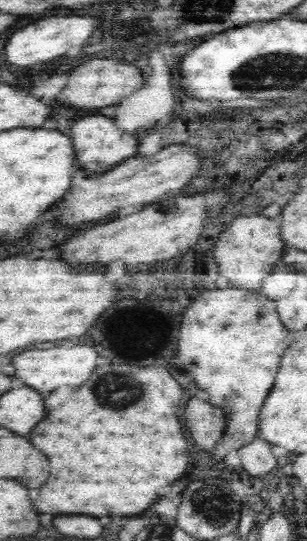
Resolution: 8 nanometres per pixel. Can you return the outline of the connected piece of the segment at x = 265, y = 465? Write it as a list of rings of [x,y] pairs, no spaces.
[[[256,436],[250,444],[237,450],[248,474],[263,477],[276,468],[278,458],[272,453],[272,447],[272,444]]]

